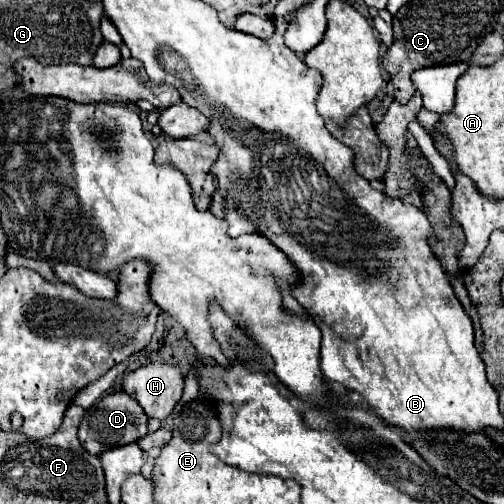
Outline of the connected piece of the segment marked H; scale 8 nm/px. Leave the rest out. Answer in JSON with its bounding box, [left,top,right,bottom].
[122,364,184,420]

